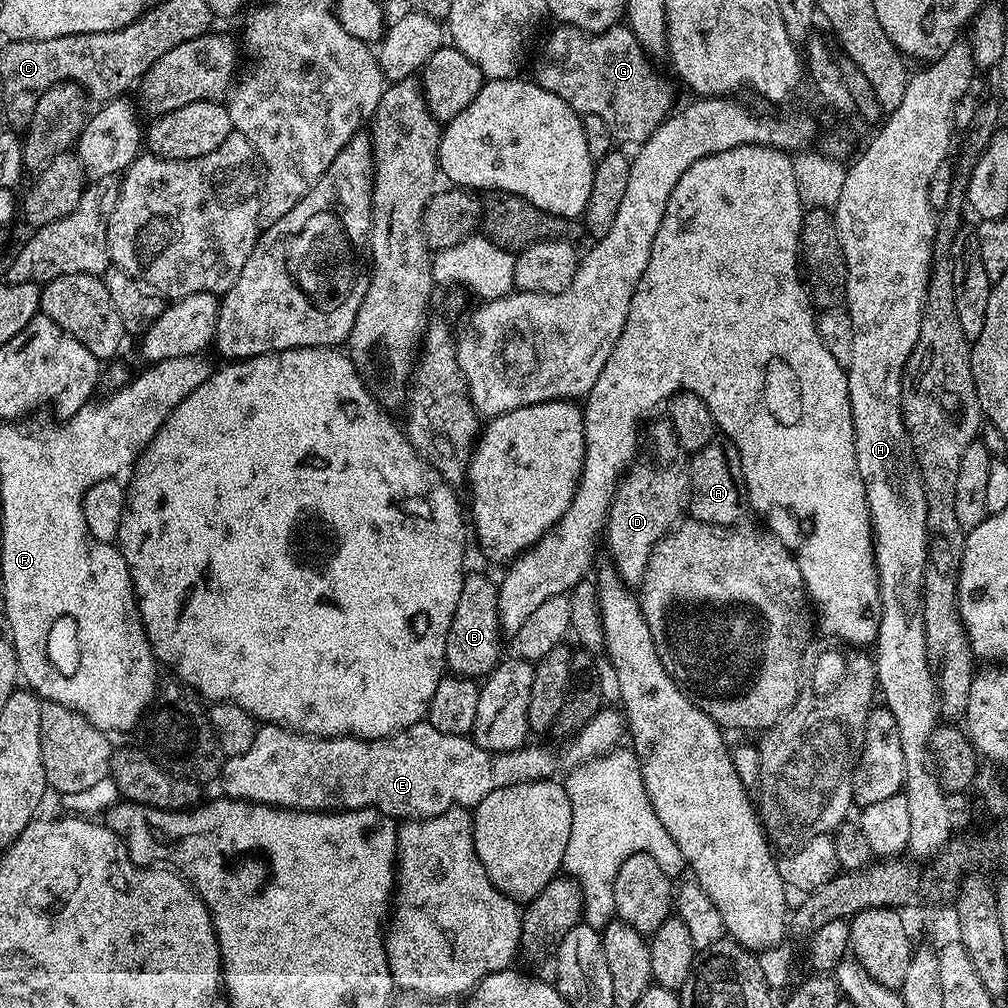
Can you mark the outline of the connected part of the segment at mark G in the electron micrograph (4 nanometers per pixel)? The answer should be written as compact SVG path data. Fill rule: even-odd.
M556 26L536 60L534 80L543 88L558 94L558 98L562 98L562 102L569 104L576 112L584 116L598 114L598 118L602 118L602 122L610 126L613 141L620 143L621 140L624 144L639 146L646 142L646 138L650 138L650 134L654 134L654 130L658 130L658 126L668 119L674 108L672 92L668 89L667 82L652 69L648 60L651 60L649 53L645 52L636 35L627 26L591 34L584 33L580 28Z

